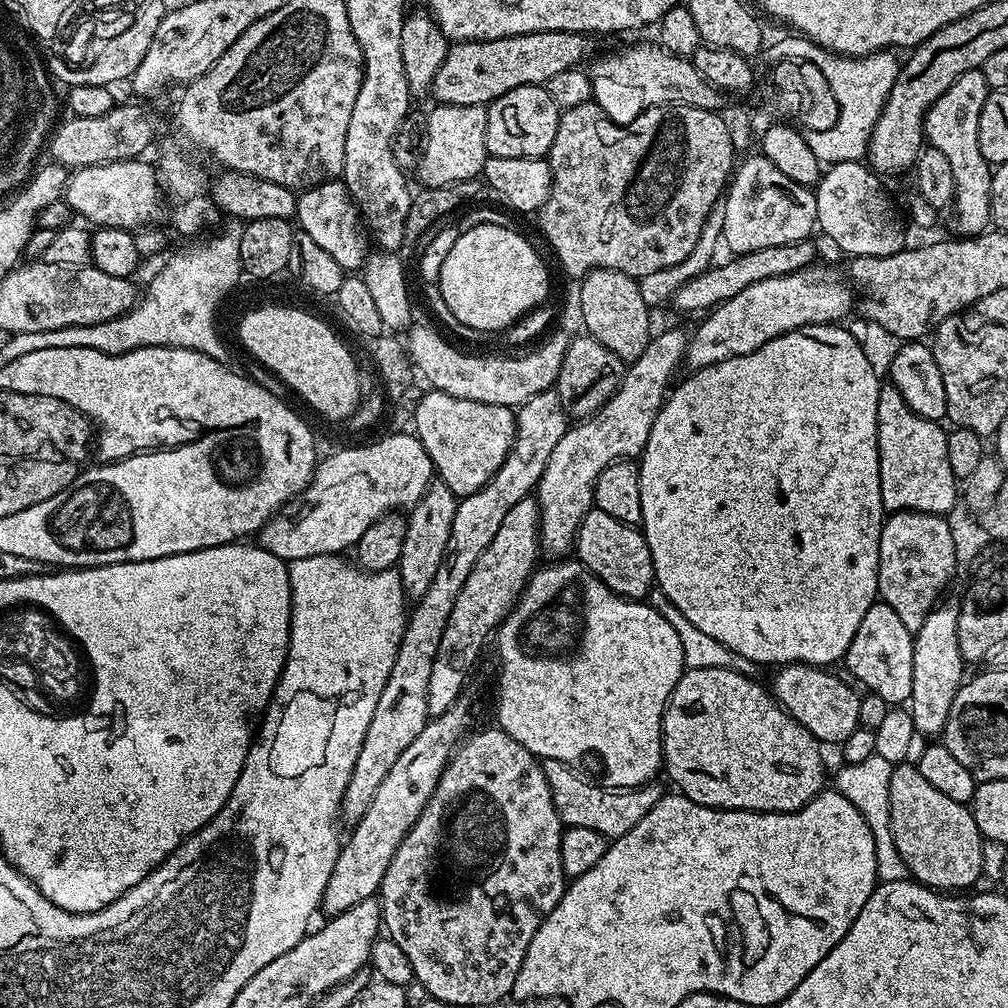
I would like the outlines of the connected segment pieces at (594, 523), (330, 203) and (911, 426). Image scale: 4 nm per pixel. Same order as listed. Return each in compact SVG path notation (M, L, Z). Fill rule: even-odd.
M593 507L591 512L582 518L580 529L576 532L574 552L579 563L583 564L589 572L600 579L609 590L618 593L626 600L643 601L654 587L656 575L654 574L654 562L650 558L650 546L646 542L643 531L639 527L618 522L618 518L610 518L602 510Z
M339 179L303 189L296 200L297 227L334 258L346 272L359 271L370 254L370 240L352 196Z
M890 382L881 383L876 441L880 451L880 493L885 513L925 512L944 516L958 504L958 481L954 470L950 470L950 458L946 458L948 432L940 427L937 421L914 414Z

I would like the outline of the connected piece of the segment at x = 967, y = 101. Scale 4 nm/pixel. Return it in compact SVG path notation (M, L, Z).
M983 71L967 72L962 74L930 106L924 116L924 134L927 143L933 148L942 150L946 159L950 161L950 171L954 173L954 190L956 199L956 228L957 233L965 237L977 235L989 227L992 215L990 214L990 182L992 181L993 165L982 158L982 150L978 150L978 118L982 114L982 106L989 94L989 86Z

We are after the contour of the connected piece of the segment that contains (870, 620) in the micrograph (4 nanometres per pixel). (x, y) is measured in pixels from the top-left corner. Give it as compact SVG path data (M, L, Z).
M877 602L866 610L866 618L858 626L842 661L848 667L847 675L857 685L865 684L868 692L878 694L890 706L912 699L912 675L914 674L914 633L902 626L902 618L894 614L890 605Z

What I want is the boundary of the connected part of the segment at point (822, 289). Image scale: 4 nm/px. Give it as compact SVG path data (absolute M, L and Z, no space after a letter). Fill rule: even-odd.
M809 266L789 276L754 282L742 294L734 294L734 298L716 305L701 319L705 320L697 326L696 333L691 333L686 353L689 369L705 368L726 358L750 354L783 332L793 332L808 324L840 324L851 308L853 311L853 289L843 275L840 277L832 268L820 267Z

